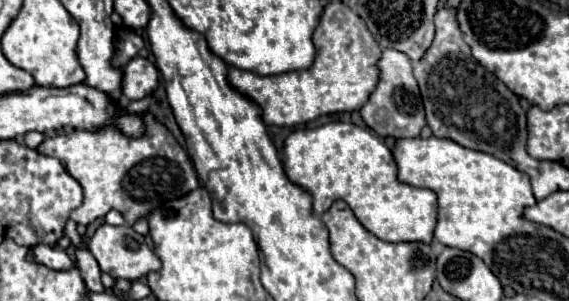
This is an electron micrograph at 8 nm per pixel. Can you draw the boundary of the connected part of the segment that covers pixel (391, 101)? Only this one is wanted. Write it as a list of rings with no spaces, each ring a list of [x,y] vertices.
[[[385,48],[377,62],[379,68],[379,82],[373,94],[369,96],[367,104],[361,108],[361,118],[365,124],[377,132],[379,136],[393,136],[393,138],[413,138],[419,136],[421,128],[425,126],[423,102],[419,100],[419,86],[411,70],[411,60],[399,52]]]

